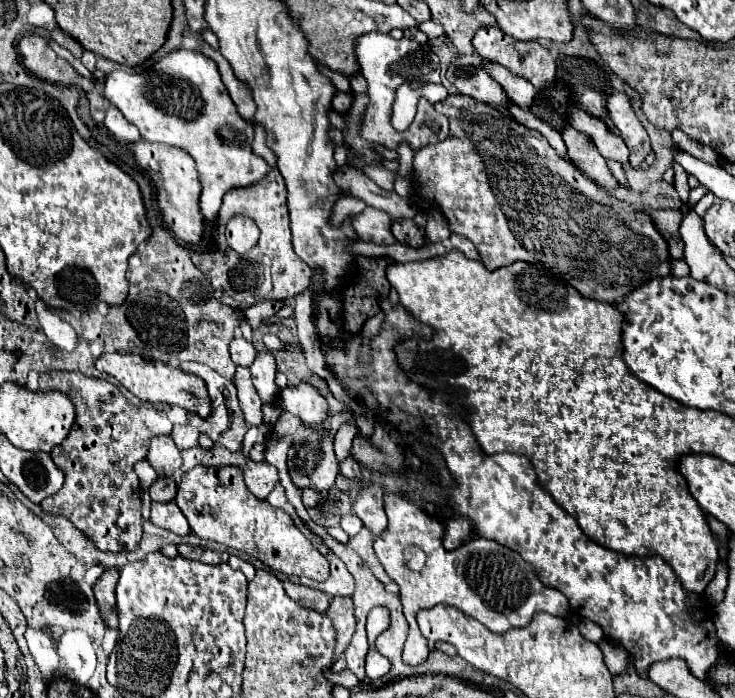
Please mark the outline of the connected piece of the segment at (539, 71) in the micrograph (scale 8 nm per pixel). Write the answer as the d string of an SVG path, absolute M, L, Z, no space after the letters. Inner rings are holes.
M488 26L488 28L480 28L472 40L474 48L478 50L478 54L486 60L496 60L500 66L508 68L512 74L516 76L522 76L526 78L528 82L534 84L534 88L538 92L542 92L542 88L546 84L550 84L554 80L554 72L556 72L556 64L554 60L550 58L548 50L540 44L540 42L520 42L520 40L514 40L512 36L504 34L502 30L498 30L498 26Z

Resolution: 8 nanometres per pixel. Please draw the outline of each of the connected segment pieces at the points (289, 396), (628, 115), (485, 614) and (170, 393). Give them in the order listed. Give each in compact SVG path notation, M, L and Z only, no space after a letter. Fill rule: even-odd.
M302 382L296 388L284 388L280 400L282 408L298 416L304 424L310 424L314 430L324 430L322 424L328 416L328 404L312 384Z
M614 92L608 98L606 104L610 118L614 122L614 126L620 130L626 146L630 148L630 166L638 168L640 162L648 156L650 148L650 136L644 130L644 126L640 124L634 108L632 108L632 100L630 96L626 96L624 92Z
M386 494L384 496L384 510L386 510L386 516L388 516L388 528L386 532L382 532L382 536L376 536L374 540L374 550L376 550L376 556L378 560L382 562L386 574L400 586L400 600L402 600L402 608L404 608L404 616L410 624L410 632L408 632L408 638L404 642L404 654L402 654L402 660L410 666L418 666L422 664L428 656L426 656L426 640L422 638L420 630L418 630L418 622L416 622L416 612L422 610L422 608L432 608L440 602L444 604L450 604L450 606L456 606L460 608L464 614L472 616L474 620L482 622L488 630L492 632L508 632L510 628L520 628L520 626L528 626L532 622L532 616L536 612L548 612L552 616L558 616L558 618L568 618L568 610L570 610L570 604L568 604L568 598L554 590L554 588L548 588L544 586L538 576L534 574L532 566L528 562L522 560L520 554L516 554L514 550L494 542L494 540L486 540L486 538L478 538L478 540L470 540L468 544L462 544L458 546L456 550L446 550L442 546L442 528L440 528L440 522L430 516L422 506L418 506L414 500L402 496L402 494ZM406 548L420 548L424 554L426 554L426 562L418 568L418 570L412 570L408 564L406 564L406 554L404 550Z
M102 354L96 360L96 368L102 372L112 374L124 388L128 388L134 396L138 396L142 402L166 402L166 404L174 404L174 406L182 406L188 412L194 412L202 418L212 414L212 404L210 404L210 396L206 392L206 384L202 378L188 374L180 368L172 368L168 364L162 362L150 362L144 360L140 354Z

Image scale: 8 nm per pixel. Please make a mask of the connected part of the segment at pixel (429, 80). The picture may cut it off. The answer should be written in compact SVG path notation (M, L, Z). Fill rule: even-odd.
M368 32L368 34L364 34L364 36L360 36L356 40L356 56L358 56L358 64L362 68L360 74L366 78L366 82L368 82L368 94L370 94L368 112L366 112L366 118L364 118L364 124L362 124L362 136L368 142L376 142L376 144L392 148L392 150L396 150L398 144L406 142L416 152L418 148L442 142L448 136L448 124L442 124L444 118L434 110L434 106L424 96L420 96L418 112L416 112L414 122L404 132L394 130L392 124L390 124L390 114L392 114L392 104L394 104L394 92L398 90L398 86L408 84L412 88L420 88L424 84L440 84L440 58L436 56L436 52L432 50L430 44L420 44L416 40L410 40L410 38L394 40L390 34ZM426 120L440 122L440 126L442 126L440 134L434 134L428 128Z

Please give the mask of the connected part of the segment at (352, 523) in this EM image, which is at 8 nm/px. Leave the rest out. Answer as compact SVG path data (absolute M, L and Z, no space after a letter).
M346 514L346 516L342 516L340 524L342 524L342 528L344 528L350 536L358 534L358 532L360 532L360 528L362 528L362 522L360 522L360 520L358 520L358 516L354 516L354 514Z

